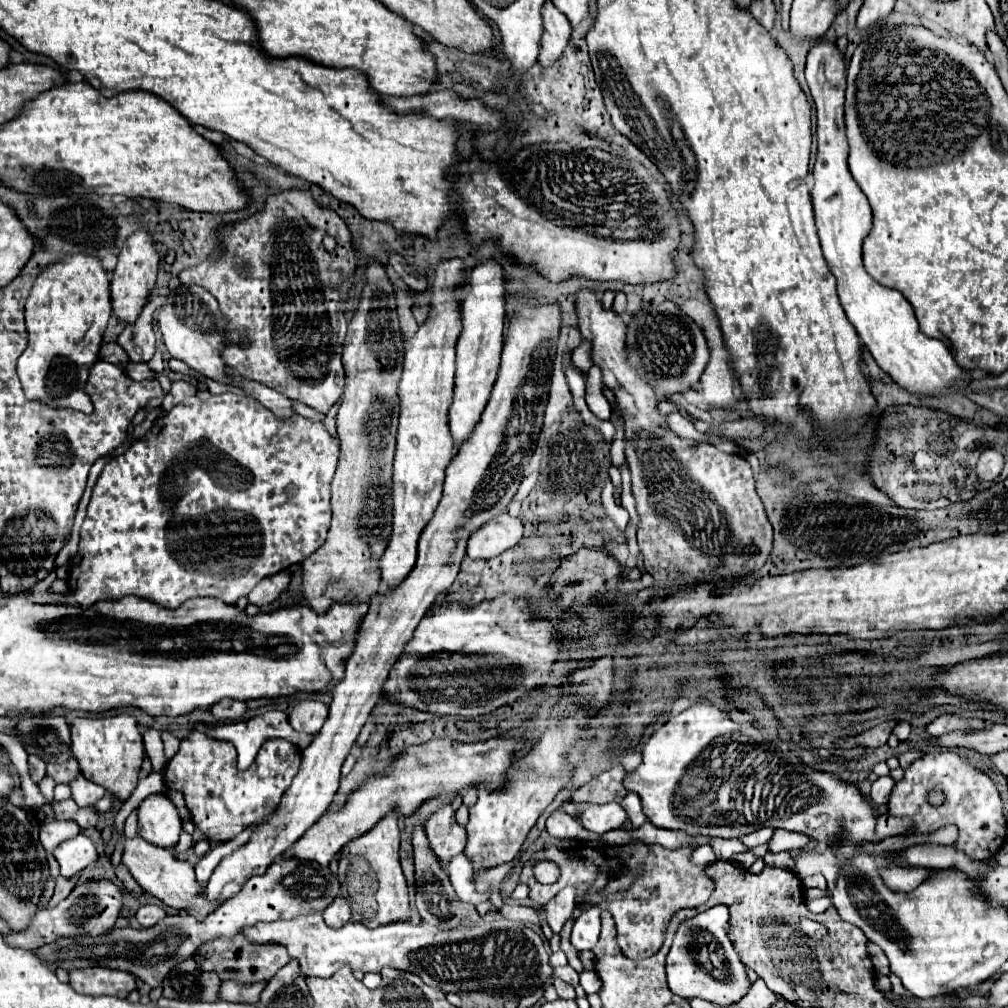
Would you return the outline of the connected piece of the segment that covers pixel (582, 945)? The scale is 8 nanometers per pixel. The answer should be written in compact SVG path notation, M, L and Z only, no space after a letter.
M589 904L581 916L575 920L573 932L571 932L571 944L575 950L593 950L593 946L599 940L599 930L601 930L601 920L599 920L601 908L597 904Z

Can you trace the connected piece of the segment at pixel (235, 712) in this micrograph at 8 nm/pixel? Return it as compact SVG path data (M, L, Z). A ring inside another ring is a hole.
M231 698L211 706L215 720L241 720L245 710L247 710L247 704L243 700L231 700Z

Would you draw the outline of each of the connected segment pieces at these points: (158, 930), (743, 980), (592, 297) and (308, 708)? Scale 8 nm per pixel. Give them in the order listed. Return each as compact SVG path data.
M279 858L267 868L265 874L249 878L239 894L217 906L205 920L197 920L191 914L175 914L175 916L165 916L153 928L139 928L139 930L115 928L111 930L111 936L103 934L97 938L89 938L89 936L59 938L53 944L33 950L33 954L39 956L43 962L47 962L51 970L57 968L77 970L89 966L103 966L113 970L125 970L135 978L139 978L141 982L149 984L151 988L157 988L163 982L163 978L173 970L173 966L177 966L185 958L191 958L203 942L215 938L233 938L245 926L253 926L257 922L293 918L309 910L323 912L339 894L341 892L339 892L337 876L331 874L329 868L321 868L317 862L309 862L309 860Z
M709 908L679 924L665 966L667 982L673 994L681 998L703 998L713 1004L735 1004L747 994L749 980L743 972L743 962L737 958L727 938L725 924L727 918L719 916L715 908Z
M579 288L577 294L575 294L575 310L577 310L577 320L579 320L579 330L583 334L585 340L591 342L591 360L595 366L601 368L603 372L603 380L605 384L615 392L617 396L617 406L623 410L625 414L625 440L627 440L627 446L625 446L625 456L627 456L627 462L629 462L629 468L631 468L631 476L633 476L633 496L635 496L635 502L637 502L637 512L639 512L639 518L641 518L641 524L639 524L639 530L637 530L637 542L639 542L639 550L643 552L643 558L645 558L645 570L657 580L657 582L663 582L663 580L697 580L701 574L711 574L719 568L727 568L729 572L737 570L741 576L747 576L751 572L757 572L763 568L769 552L771 552L771 542L773 542L773 530L771 530L771 524L767 520L767 514L765 514L765 508L755 492L755 482L753 482L753 472L751 472L751 466L745 458L741 458L739 454L725 454L721 452L719 448L715 446L699 446L699 448L693 448L689 446L689 440L681 440L677 434L669 432L669 428L665 426L665 418L657 412L657 398L655 398L655 392L651 390L651 386L639 378L635 374L633 368L629 368L625 364L625 322L621 320L621 316L617 316L613 310L605 310L597 292L589 290L589 288Z
M303 700L299 702L291 714L289 714L289 724L297 732L307 732L307 734L317 734L327 718L327 706L317 700Z

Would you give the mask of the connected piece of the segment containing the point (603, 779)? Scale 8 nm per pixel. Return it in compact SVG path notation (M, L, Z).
M617 762L591 782L583 784L571 800L575 802L591 802L591 804L609 804L609 802L621 802L627 796L627 790L623 786L623 778L627 776L625 768Z

